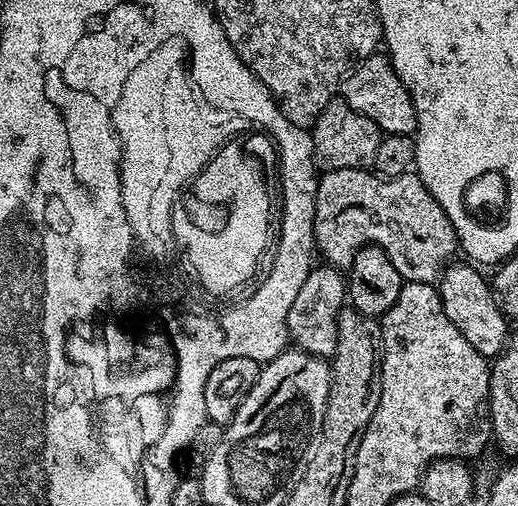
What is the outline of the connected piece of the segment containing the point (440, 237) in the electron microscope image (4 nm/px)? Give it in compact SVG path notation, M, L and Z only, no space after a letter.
M330 169L319 174L314 203L314 245L325 262L334 269L347 270L354 255L363 245L377 245L390 255L390 263L398 267L398 275L405 281L439 282L452 257L458 253L456 232L438 199L422 183L415 172L400 177L383 177L368 169Z

